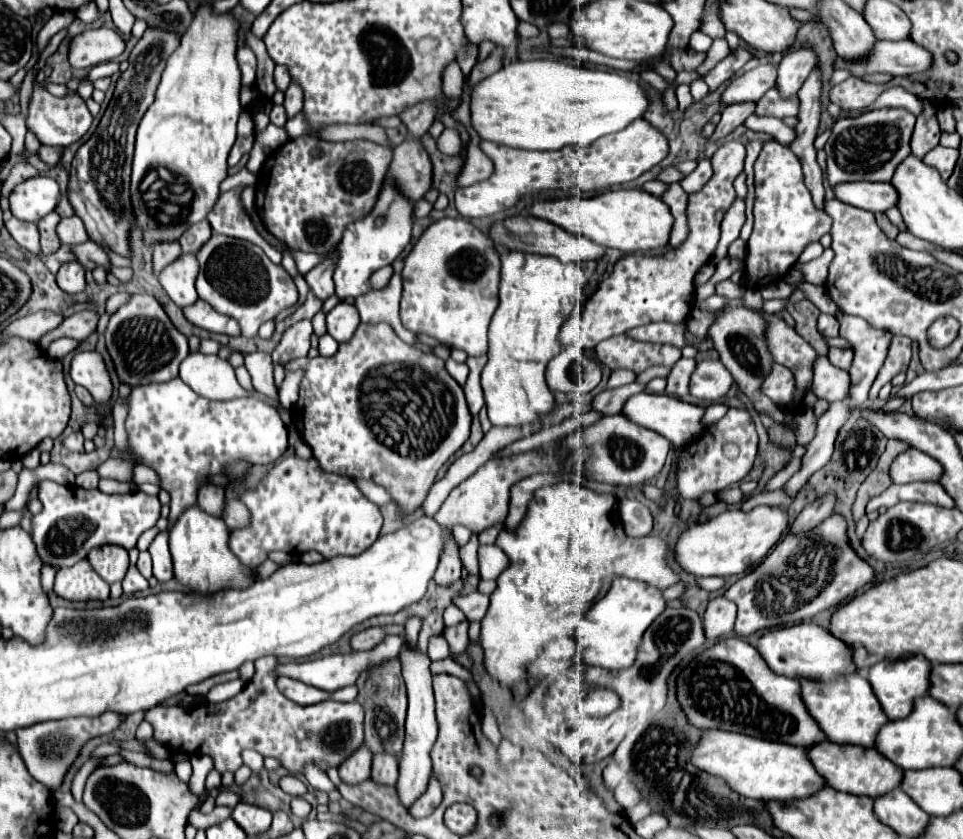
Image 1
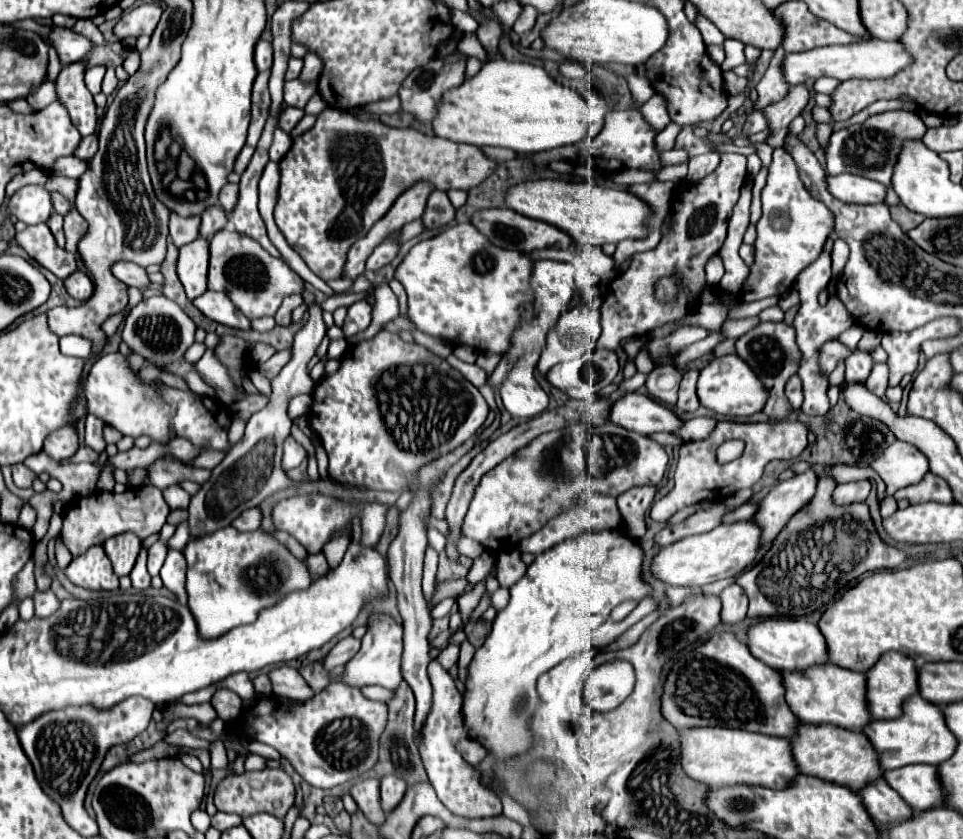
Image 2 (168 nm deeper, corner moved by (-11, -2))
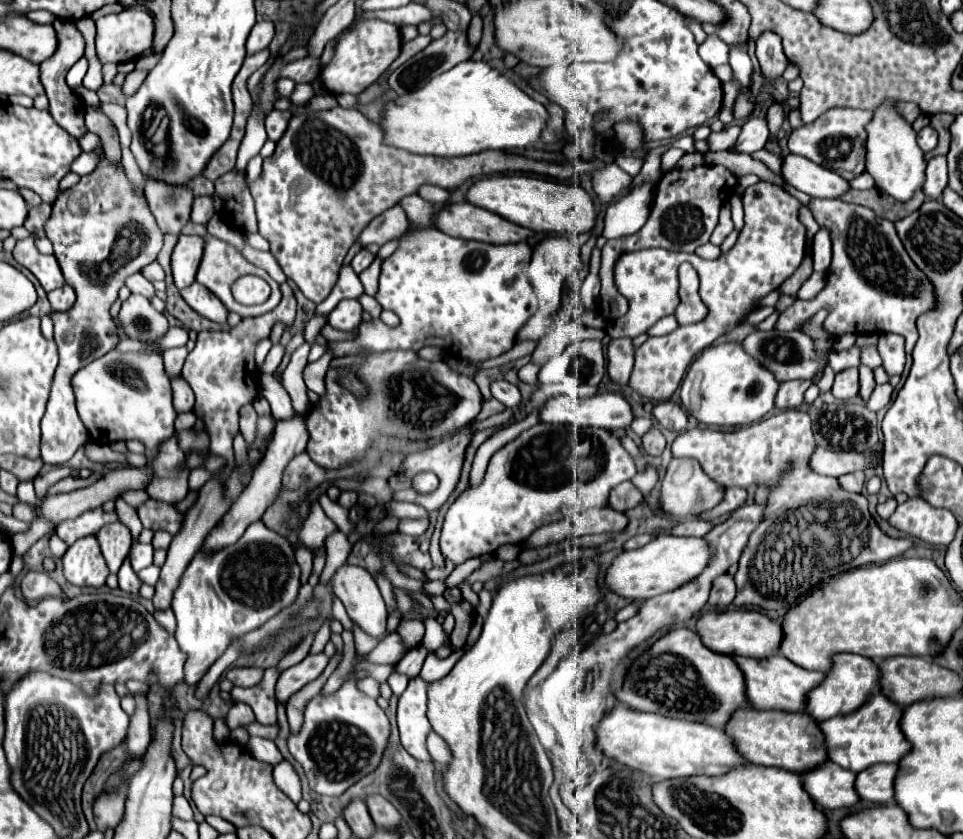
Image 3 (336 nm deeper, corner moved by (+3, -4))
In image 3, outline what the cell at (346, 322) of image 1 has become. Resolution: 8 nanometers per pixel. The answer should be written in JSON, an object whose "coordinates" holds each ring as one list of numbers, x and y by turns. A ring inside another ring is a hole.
{"coordinates":[[344,299,328,315,328,323,340,331,352,331,362,323,362,305,358,299]]}

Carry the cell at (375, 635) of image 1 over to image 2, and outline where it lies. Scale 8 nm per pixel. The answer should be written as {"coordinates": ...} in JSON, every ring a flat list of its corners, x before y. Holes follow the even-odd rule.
{"coordinates":[[346,637,346,639,338,641,334,645,334,649,322,659,322,667,326,671,330,671,330,669,334,669,338,665,344,665,344,663,348,663,356,655,358,649,360,649,360,641,354,639,354,637]]}

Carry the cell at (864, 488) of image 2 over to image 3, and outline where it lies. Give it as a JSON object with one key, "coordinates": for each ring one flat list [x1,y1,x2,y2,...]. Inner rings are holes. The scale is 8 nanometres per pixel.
{"coordinates":[[856,471,852,475,842,475,838,477,838,485,848,493,860,493,864,487,864,473]]}

